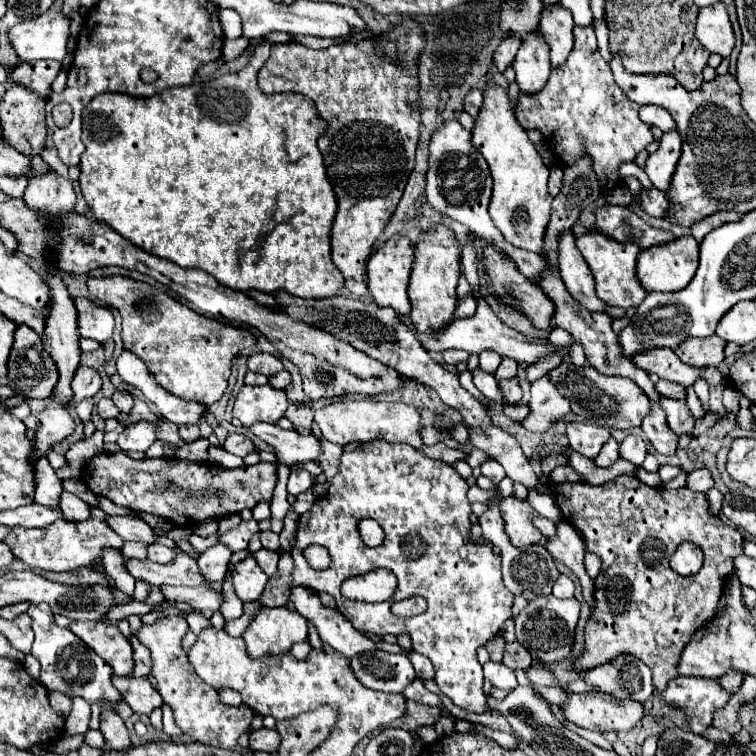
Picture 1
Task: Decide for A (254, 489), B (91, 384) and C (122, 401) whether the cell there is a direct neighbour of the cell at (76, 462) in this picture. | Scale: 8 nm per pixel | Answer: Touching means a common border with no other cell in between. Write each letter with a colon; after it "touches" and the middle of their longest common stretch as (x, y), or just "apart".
A: touches (88, 463)
B: apart
C: apart

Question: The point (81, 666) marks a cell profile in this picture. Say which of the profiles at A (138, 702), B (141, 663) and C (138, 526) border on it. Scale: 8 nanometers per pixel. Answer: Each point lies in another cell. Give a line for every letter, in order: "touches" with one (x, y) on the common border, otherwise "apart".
A: touches (116, 689)
B: apart
C: apart

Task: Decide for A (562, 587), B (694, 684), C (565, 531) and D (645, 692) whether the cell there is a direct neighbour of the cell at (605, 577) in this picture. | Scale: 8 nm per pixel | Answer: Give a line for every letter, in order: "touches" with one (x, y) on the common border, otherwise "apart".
A: apart
B: touches (668, 682)
C: touches (578, 531)
D: touches (631, 656)

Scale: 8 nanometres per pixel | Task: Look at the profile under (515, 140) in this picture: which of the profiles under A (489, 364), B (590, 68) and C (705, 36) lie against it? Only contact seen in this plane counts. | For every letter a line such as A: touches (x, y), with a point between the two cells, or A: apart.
A: apart
B: touches (518, 120)
C: apart

